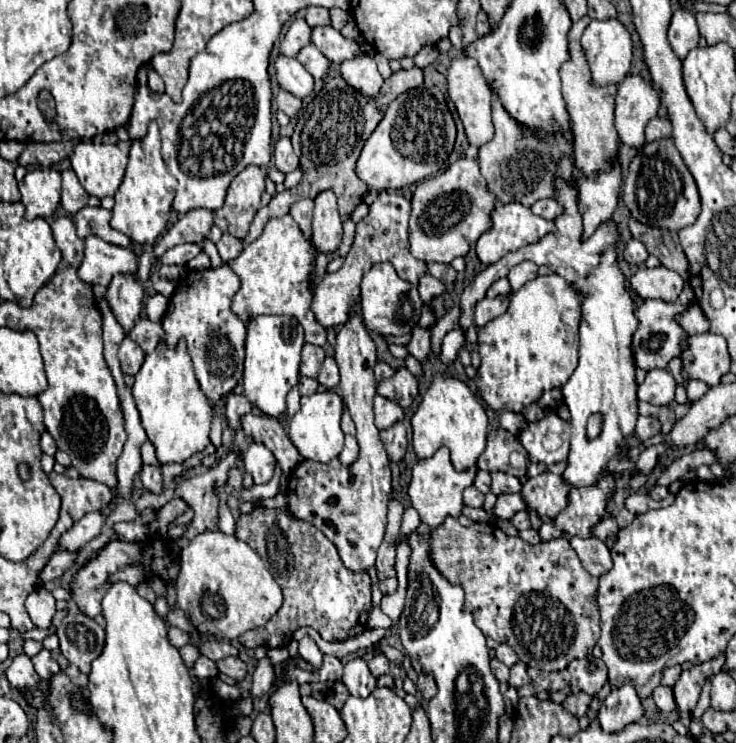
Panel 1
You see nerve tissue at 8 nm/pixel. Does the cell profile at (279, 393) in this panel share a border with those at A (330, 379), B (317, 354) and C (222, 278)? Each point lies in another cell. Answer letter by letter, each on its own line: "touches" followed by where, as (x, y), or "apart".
A: apart
B: touches (299, 359)
C: touches (244, 351)

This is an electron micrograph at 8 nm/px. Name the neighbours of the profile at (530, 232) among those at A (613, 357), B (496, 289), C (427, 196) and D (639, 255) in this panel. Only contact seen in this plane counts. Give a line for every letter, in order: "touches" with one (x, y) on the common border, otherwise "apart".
A: touches (526, 245)
B: apart
C: touches (490, 223)
D: apart

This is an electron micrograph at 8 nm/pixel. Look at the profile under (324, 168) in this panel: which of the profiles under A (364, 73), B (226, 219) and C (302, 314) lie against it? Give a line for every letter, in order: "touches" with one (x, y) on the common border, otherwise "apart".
A: touches (358, 90)
B: touches (250, 223)
C: touches (264, 227)

